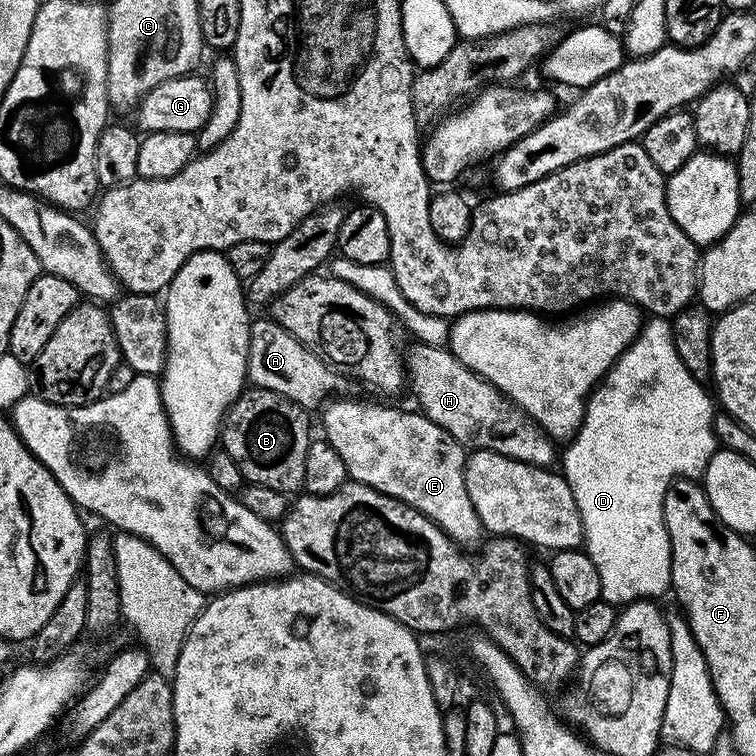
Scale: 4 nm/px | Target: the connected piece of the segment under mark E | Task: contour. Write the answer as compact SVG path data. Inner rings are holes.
M344 398L333 399L323 409L322 436L346 462L349 477L426 514L456 544L479 545L485 530L470 502L470 494L466 494L464 445L419 410L403 412L400 408L340 399Z

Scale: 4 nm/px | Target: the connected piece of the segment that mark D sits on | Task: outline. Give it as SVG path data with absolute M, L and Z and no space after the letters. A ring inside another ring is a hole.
M648 318L643 321L640 333L636 340L616 360L616 365L608 371L608 375L600 381L592 390L588 398L588 405L582 418L582 426L576 431L576 435L567 441L565 450L562 452L562 475L567 480L570 490L574 494L574 502L578 506L578 514L582 518L584 527L583 547L588 556L598 566L598 578L602 578L602 599L607 604L627 606L635 604L637 600L657 598L672 587L672 555L670 554L670 538L664 525L664 499L666 490L678 479L699 481L703 477L710 458L718 450L716 435L712 429L712 418L714 415L714 400L704 389L705 385L686 370L682 358L678 358L678 350L674 350L674 338L672 337L672 322L668 318Z

